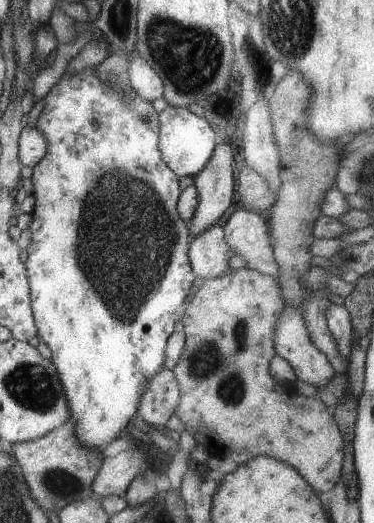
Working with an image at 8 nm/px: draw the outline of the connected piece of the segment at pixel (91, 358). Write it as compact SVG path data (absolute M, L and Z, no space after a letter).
M97 67L86 68L72 75L63 74L45 97L45 105L36 128L45 137L46 153L33 169L32 195L35 197L35 208L30 213L31 244L27 247L29 258L25 263L38 337L51 349L53 364L61 377L65 397L69 401L71 418L77 427L75 435L79 443L85 445L87 449L103 449L105 444L108 445L119 436L121 429L127 428L130 421L137 420L137 405L149 377L153 377L161 367L164 367L166 343L169 336L175 332L175 325L179 320L177 309L183 305L192 286L198 282L189 263L187 222L182 221L177 212L177 203L182 193L179 189L179 177L163 162L159 150L160 113L157 113L151 101L143 99L135 91L123 95L121 91L111 89L95 75L95 69Z

